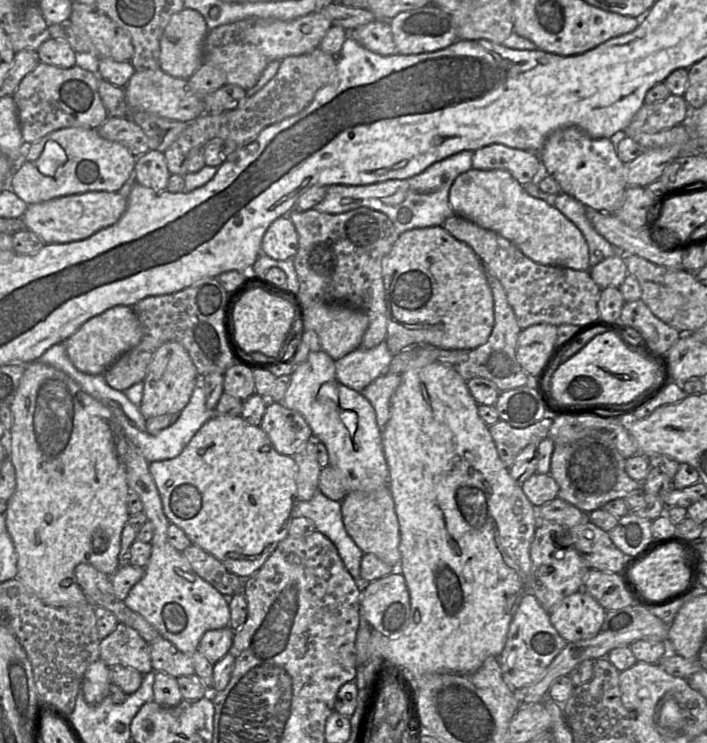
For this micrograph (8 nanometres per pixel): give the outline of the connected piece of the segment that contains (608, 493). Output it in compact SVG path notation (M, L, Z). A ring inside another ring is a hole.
M581 439L566 445L555 445L551 458L550 475L559 486L558 498L574 505L585 513L601 509L607 502L627 497L642 483L632 479L626 472L626 458L613 445L605 445L595 439Z

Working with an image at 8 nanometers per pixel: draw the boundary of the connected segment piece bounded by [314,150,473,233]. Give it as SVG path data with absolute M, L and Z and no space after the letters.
M464 150L432 164L422 173L401 180L388 180L370 185L330 185L325 198L314 209L328 214L341 214L367 207L385 214L399 233L442 226L454 214L449 203L449 189L454 180L472 168L473 151Z

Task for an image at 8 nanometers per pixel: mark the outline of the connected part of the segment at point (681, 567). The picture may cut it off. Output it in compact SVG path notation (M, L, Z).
M672 543L630 565L627 575L637 594L658 600L683 589L689 570L683 549Z

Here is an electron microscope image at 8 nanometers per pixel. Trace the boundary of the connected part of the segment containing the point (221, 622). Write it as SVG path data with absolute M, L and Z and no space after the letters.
M127 446L125 455L129 491L136 492L143 504L143 513L152 522L154 534L151 555L143 577L132 586L123 600L127 607L146 619L166 640L183 653L192 656L198 650L203 634L230 625L229 597L201 578L187 558L174 548L167 539L170 524L167 519L158 489L149 472L149 462L134 446Z

